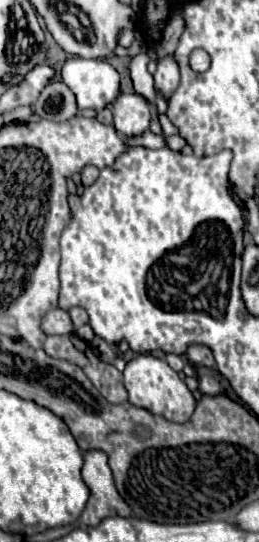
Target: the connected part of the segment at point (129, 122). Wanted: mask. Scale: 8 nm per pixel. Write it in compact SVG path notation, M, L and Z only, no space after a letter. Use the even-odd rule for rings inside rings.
M119 94L111 108L117 132L125 136L141 136L149 128L151 106L141 94Z

